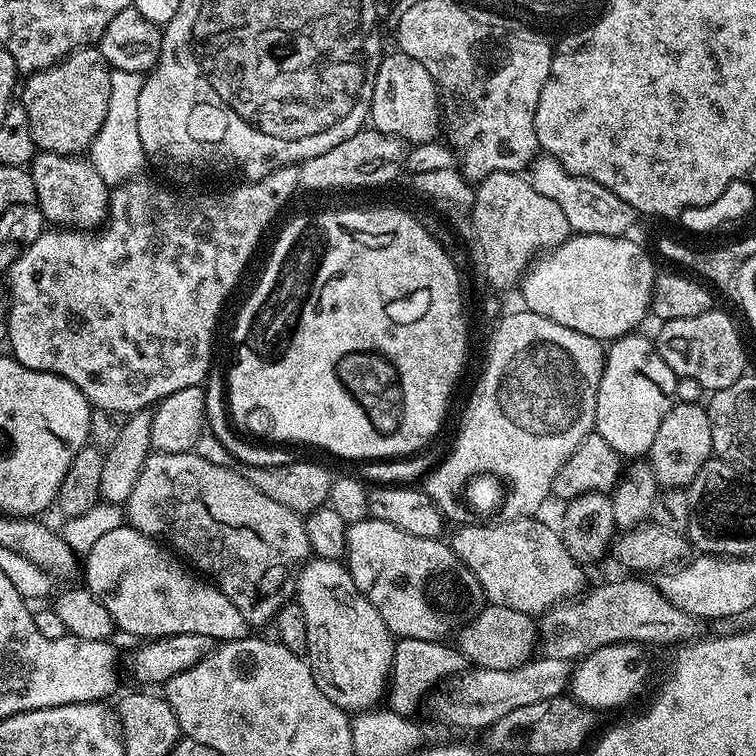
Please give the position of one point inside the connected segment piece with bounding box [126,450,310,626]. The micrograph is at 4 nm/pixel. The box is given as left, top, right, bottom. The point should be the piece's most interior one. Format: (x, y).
(247, 545)

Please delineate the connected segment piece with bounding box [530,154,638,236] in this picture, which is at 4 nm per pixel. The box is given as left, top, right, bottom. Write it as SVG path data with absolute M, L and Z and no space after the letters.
M537 155L530 165L530 179L538 194L551 198L562 214L566 214L566 222L570 222L573 233L582 236L622 236L631 233L638 220L638 213L622 202L618 194L606 190L606 186L594 182L589 176L573 176L553 156Z

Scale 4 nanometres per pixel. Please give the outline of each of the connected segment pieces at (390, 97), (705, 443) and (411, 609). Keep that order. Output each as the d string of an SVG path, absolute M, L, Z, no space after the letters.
M399 50L393 53L393 56L385 55L378 66L370 113L371 127L397 136L412 146L431 144L442 132L442 109L436 84L422 62L414 62L414 58Z
M676 403L669 410L646 453L656 476L657 485L667 488L688 487L701 466L711 459L713 438L707 409L701 404Z
M367 518L349 524L346 534L347 555L372 556L376 563L376 573L372 576L372 585L366 588L370 602L378 614L382 614L382 622L391 630L393 637L422 638L423 640L444 640L448 635L473 620L480 613L486 601L480 584L470 574L468 567L456 557L443 539L418 538L414 534L406 534L390 522Z

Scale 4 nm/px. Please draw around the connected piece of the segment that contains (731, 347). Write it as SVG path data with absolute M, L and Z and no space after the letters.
M709 310L694 314L694 318L674 318L659 325L660 333L654 336L660 357L674 370L677 378L694 378L709 393L734 386L746 375L744 368L744 340L736 329L736 324L724 312Z

